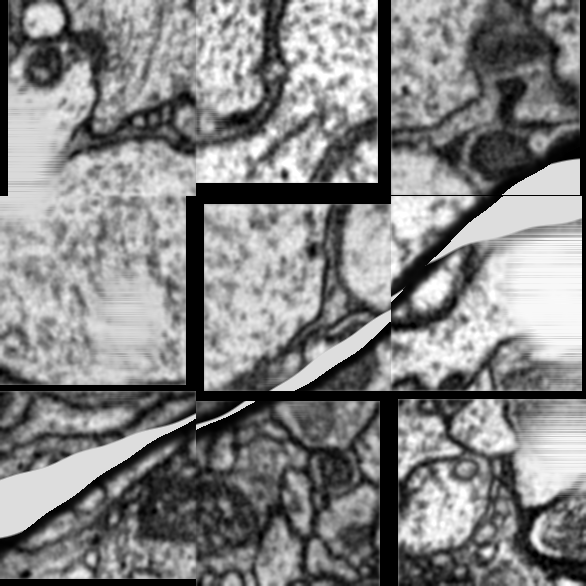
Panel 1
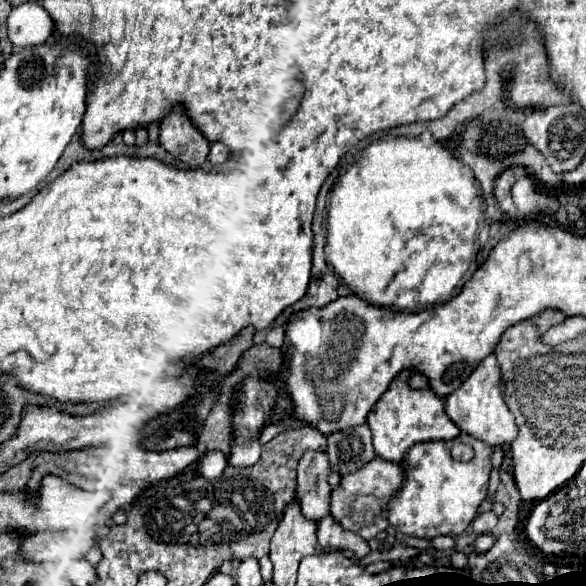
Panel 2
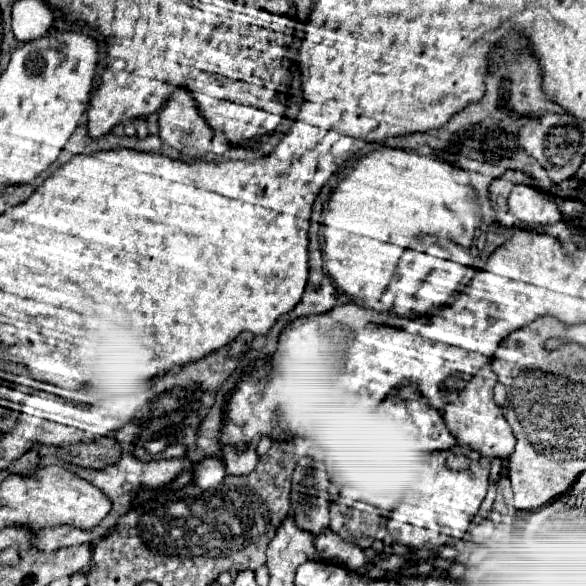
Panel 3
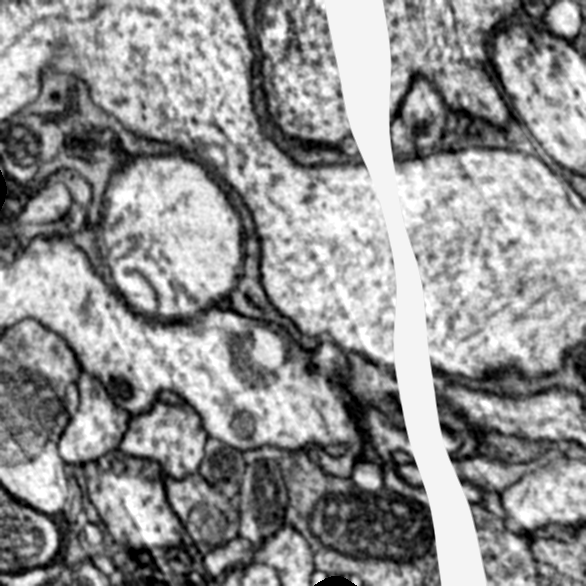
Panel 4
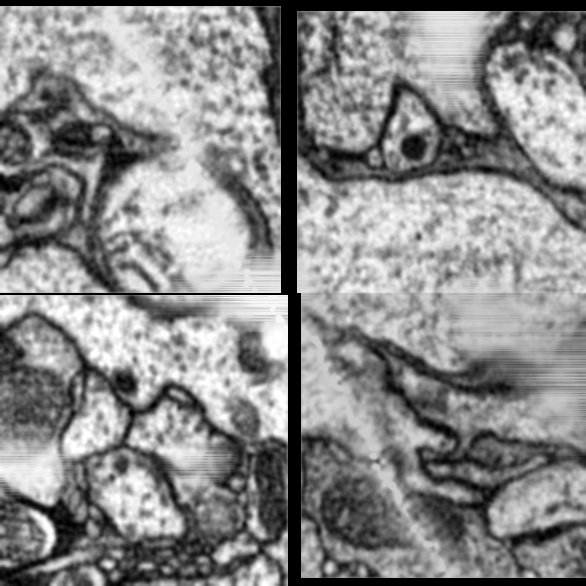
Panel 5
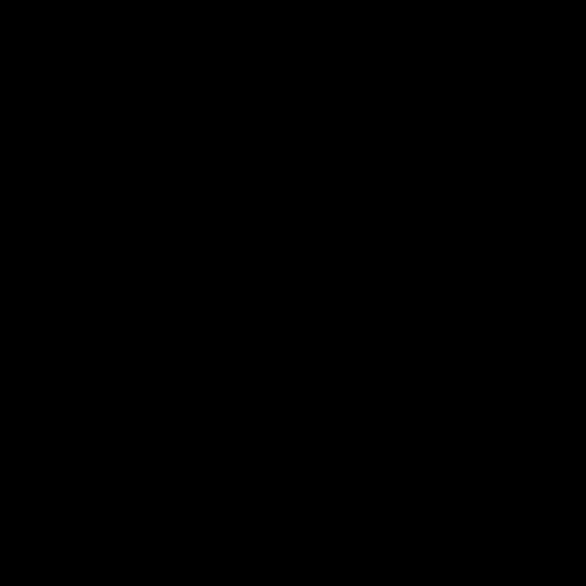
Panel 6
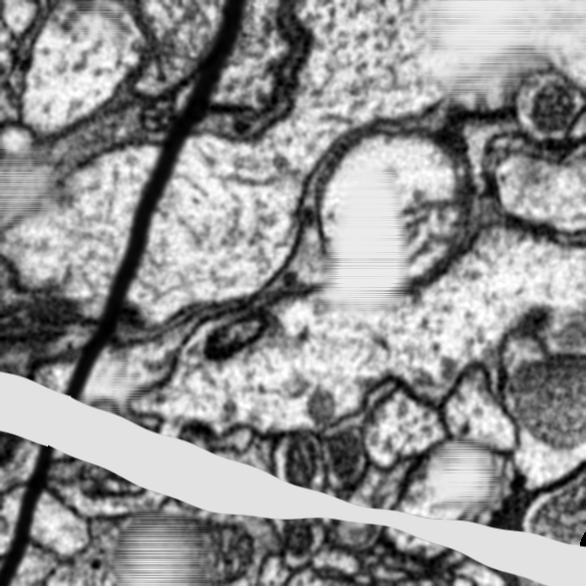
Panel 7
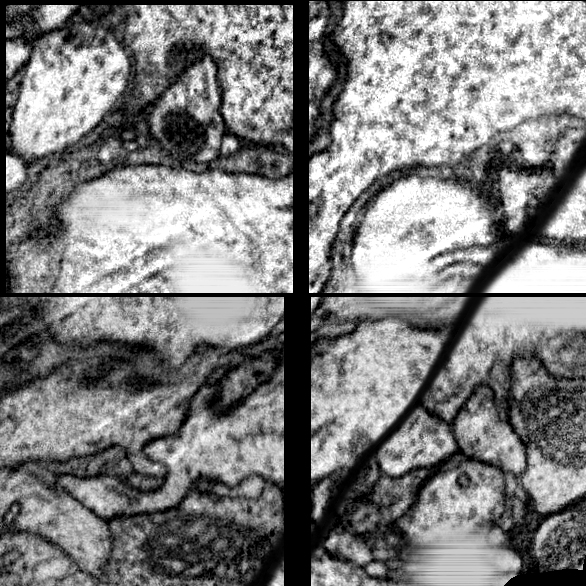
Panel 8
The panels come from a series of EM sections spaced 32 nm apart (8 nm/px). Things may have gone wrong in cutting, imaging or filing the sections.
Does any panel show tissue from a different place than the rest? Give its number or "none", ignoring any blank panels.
none

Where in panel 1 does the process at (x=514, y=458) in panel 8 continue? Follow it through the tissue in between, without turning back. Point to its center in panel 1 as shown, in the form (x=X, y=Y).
(x=479, y=426)

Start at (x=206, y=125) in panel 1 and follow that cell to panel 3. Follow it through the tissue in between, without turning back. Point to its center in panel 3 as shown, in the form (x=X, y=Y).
(x=221, y=143)

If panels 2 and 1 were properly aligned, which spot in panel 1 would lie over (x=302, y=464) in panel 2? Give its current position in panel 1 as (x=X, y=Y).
(x=284, y=482)

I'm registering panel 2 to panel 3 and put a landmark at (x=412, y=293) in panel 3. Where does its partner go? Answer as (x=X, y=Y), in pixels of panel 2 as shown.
(x=415, y=285)

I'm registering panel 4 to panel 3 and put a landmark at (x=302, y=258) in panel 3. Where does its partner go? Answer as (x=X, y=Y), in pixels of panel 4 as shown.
(x=265, y=262)

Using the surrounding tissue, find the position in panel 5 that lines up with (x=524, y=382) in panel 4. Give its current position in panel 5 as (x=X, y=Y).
(x=522, y=383)

